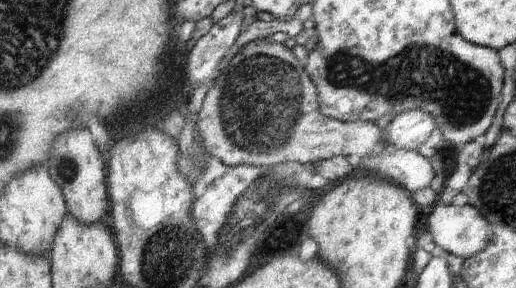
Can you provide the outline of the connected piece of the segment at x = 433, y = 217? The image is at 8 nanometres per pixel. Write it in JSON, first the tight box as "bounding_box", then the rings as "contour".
{"bounding_box":[424,203,491,258],"contour":[[[467,203],[462,206],[433,204],[430,213],[425,214],[424,222],[426,232],[430,234],[431,240],[438,246],[439,251],[444,254],[455,254],[461,258],[467,258],[479,251],[490,241],[491,227],[489,223]]]}

